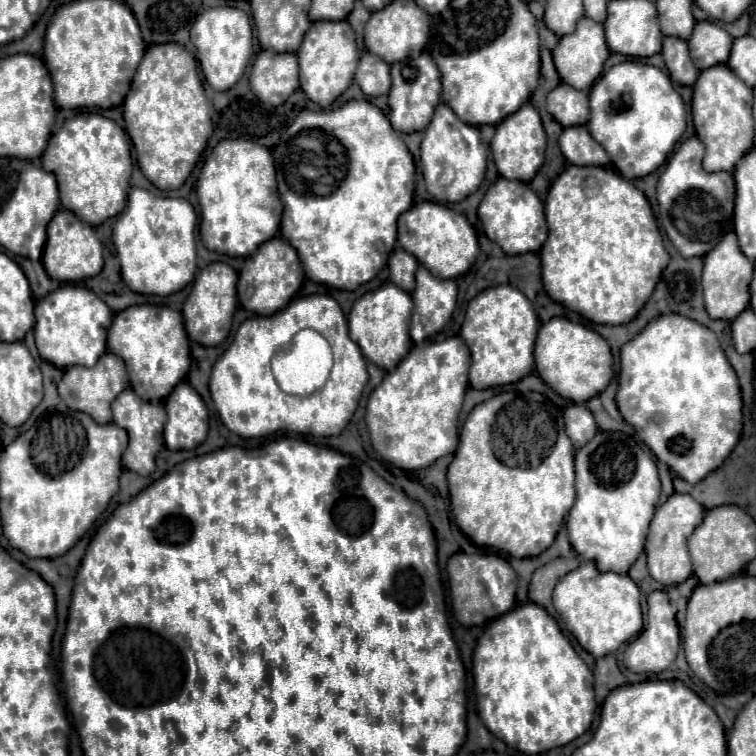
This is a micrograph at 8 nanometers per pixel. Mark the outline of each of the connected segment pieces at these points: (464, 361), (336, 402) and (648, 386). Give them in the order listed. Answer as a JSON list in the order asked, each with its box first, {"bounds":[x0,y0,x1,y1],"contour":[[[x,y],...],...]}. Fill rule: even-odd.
[{"bounds":[366,337,470,471],"contour":[[[460,337],[414,345],[412,351],[406,355],[406,359],[402,359],[400,365],[382,379],[382,383],[372,391],[368,399],[366,425],[370,431],[372,447],[386,461],[406,471],[424,469],[432,465],[436,459],[454,453],[458,447],[458,415],[464,393],[468,389],[468,367],[470,367],[470,351]]]},{"bounds":[210,295,368,439],"contour":[[[308,295],[294,299],[286,309],[270,317],[246,319],[236,331],[232,345],[212,367],[210,393],[224,425],[244,439],[266,437],[276,431],[334,437],[340,435],[352,419],[366,381],[368,371],[364,355],[360,347],[348,337],[346,317],[340,305],[328,295]],[[306,327],[322,333],[332,345],[334,369],[320,391],[308,397],[286,395],[270,371],[270,361],[278,351],[284,351],[292,343],[292,337],[298,331]]]},{"bounds":[618,313,742,483],"contour":[[[676,313],[656,317],[622,347],[620,367],[618,409],[652,453],[688,483],[698,483],[718,469],[742,433],[742,396],[736,373],[722,355],[714,331]]]}]

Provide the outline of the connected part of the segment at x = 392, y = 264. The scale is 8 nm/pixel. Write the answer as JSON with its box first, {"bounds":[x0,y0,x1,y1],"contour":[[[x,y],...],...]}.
{"bounds":[388,249,418,293],"contour":[[[394,249],[388,261],[388,269],[390,269],[390,281],[394,285],[398,285],[408,293],[414,291],[414,273],[418,269],[418,261],[414,255],[406,253],[404,249]]]}

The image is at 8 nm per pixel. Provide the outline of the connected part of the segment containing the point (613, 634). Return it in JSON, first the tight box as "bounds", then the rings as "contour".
{"bounds":[554,561,642,657],"contour":[[[584,561],[578,569],[570,571],[554,589],[554,607],[562,617],[566,629],[576,641],[594,657],[614,653],[624,641],[634,639],[642,631],[640,589],[628,577],[612,571],[598,571],[592,561]]]}

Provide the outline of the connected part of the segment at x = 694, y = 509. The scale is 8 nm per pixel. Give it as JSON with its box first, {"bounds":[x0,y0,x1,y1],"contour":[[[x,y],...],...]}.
{"bounds":[646,493,706,587],"contour":[[[674,493],[664,505],[660,505],[652,517],[650,533],[646,539],[646,557],[648,557],[648,571],[652,579],[658,583],[670,587],[686,581],[692,575],[692,563],[686,549],[686,541],[692,535],[692,531],[702,523],[706,509],[692,499],[690,495]]]}

